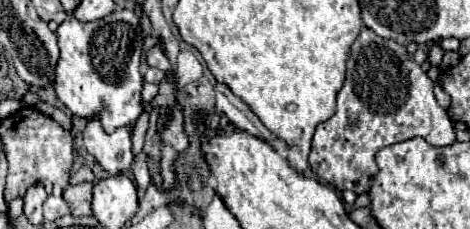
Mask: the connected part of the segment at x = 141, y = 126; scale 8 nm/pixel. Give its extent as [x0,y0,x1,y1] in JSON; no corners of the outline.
[132,111,150,153]

